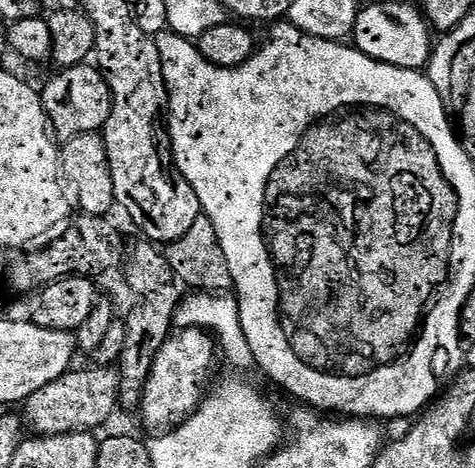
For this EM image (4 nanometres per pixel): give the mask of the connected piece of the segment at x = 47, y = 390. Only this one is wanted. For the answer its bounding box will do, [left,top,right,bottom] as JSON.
[24,368,120,436]

